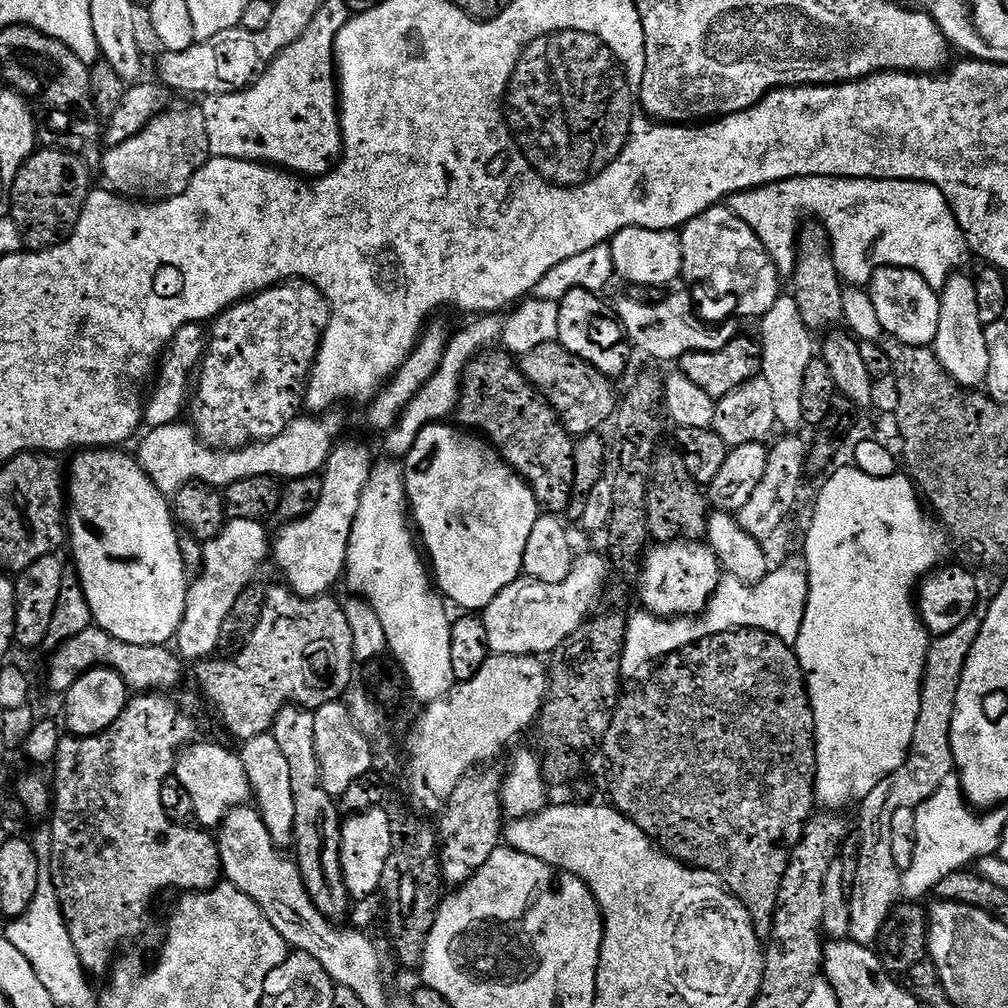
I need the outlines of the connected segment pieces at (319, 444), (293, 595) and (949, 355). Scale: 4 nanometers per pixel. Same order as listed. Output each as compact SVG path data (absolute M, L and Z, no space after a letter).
M332 410L319 418L308 418L312 420L297 418L274 438L231 450L209 448L198 439L196 429L184 422L148 428L143 433L145 436L138 459L154 486L165 494L175 494L182 490L182 486L194 483L209 484L211 488L223 490L242 478L255 476L283 478L285 481L302 479L303 476L317 475L328 463L333 448L341 439L338 413Z
M287 586L281 588L268 588L266 594L266 602L262 606L262 618L258 622L258 626L251 629L248 641L244 644L244 649L241 650L237 656L232 656L229 660L216 660L217 658L209 658L203 662L197 663L196 680L200 683L200 688L204 691L204 696L210 703L216 707L216 712L220 715L222 723L228 727L228 732L232 736L237 736L240 742L254 738L255 736L263 736L271 733L272 723L278 714L278 710L282 710L287 704L300 704L303 708L311 708L313 710L320 708L323 704L335 704L347 693L348 689L353 687L354 680L352 680L352 664L357 663L356 655L354 654L354 638L350 638L350 625L346 623L346 614L344 613L344 605L338 599L331 600L331 595L325 594L323 596L300 596L297 592L293 592Z
M953 274L940 292L940 317L934 351L938 362L965 390L976 390L987 381L990 370L990 350L986 350L985 325L978 318L978 298L974 294L975 279L971 275Z

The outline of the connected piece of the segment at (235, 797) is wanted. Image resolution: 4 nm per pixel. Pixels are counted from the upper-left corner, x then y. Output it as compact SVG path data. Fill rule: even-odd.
M193 743L183 749L176 758L176 771L174 778L186 786L190 798L194 802L194 820L201 829L219 829L221 820L224 819L228 809L237 802L244 802L249 799L250 789L248 779L243 774L232 776L234 770L240 768L240 758L235 751L227 752L220 744Z

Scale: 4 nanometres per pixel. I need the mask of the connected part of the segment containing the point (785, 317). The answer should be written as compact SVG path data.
M782 294L774 306L759 321L760 337L758 343L764 354L762 378L770 382L770 391L774 393L774 410L777 425L785 433L796 434L805 427L802 418L802 377L806 375L806 366L814 358L812 352L813 333L808 331L802 314L798 314L798 302L791 294Z

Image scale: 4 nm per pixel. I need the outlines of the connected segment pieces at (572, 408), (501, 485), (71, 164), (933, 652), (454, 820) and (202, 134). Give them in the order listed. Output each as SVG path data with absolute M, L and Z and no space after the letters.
M558 342L537 346L521 355L518 367L525 380L552 405L565 430L573 438L599 433L616 412L618 392L616 396L612 389L613 381L582 358L570 354L570 350Z
M448 422L426 425L418 434L413 448L403 458L402 467L410 516L419 539L424 539L423 551L428 551L432 559L430 568L434 573L435 587L440 587L439 591L452 604L454 602L464 608L460 610L479 613L490 602L494 602L494 598L498 598L506 586L521 579L526 542L530 539L530 530L534 530L534 522L538 522L542 514L532 487L502 459L487 440Z
M53 146L33 152L18 170L10 189L10 219L16 223L25 249L42 252L64 243L78 226L88 202L88 168L81 157Z
M974 614L970 618L966 618L966 622L962 622L962 626L954 626L954 630L950 630L950 634L937 636L929 643L928 657L924 667L924 681L920 691L918 722L914 726L914 738L908 751L908 757L902 762L902 766L898 766L898 770L894 770L894 774L890 774L885 780L878 782L878 786L874 786L874 790L870 790L870 794L865 796L859 805L859 808L861 808L858 831L862 838L862 846L860 847L860 856L854 862L856 877L853 880L851 877L850 880L850 899L848 901L850 930L848 936L857 940L860 944L875 945L874 942L879 938L880 931L886 928L888 924L888 916L901 899L902 872L901 869L894 866L894 853L892 847L890 847L890 818L894 818L895 812L903 808L919 808L922 802L931 798L934 790L938 790L938 786L942 786L942 782L946 782L948 776L953 775L954 765L952 763L950 730L954 722L958 682L962 678L966 658L970 658L970 646L974 646L975 640L978 639L978 630L982 630L983 621L983 615Z
M488 770L473 771L465 780L458 782L454 794L448 799L448 803L439 817L441 820L440 824L438 823L438 839L445 881L463 882L467 880L469 876L475 874L487 862L490 854L494 854L494 850L501 843L502 803L500 789L502 787L502 776L501 773L484 771Z
M203 107L172 108L164 111L148 123L146 130L134 134L130 142L122 142L118 146L108 148L104 156L104 176L108 179L107 187L111 191L137 202L159 202L178 198L190 186L194 174L202 170L202 166L212 156L210 138L206 138L206 118Z

